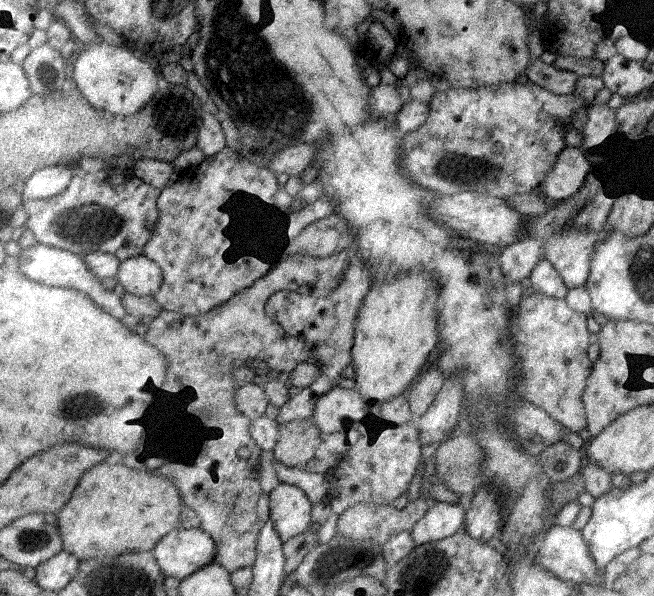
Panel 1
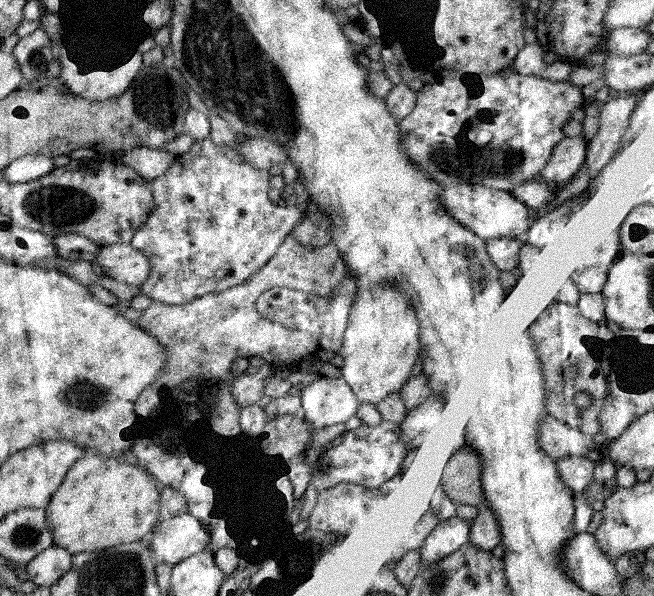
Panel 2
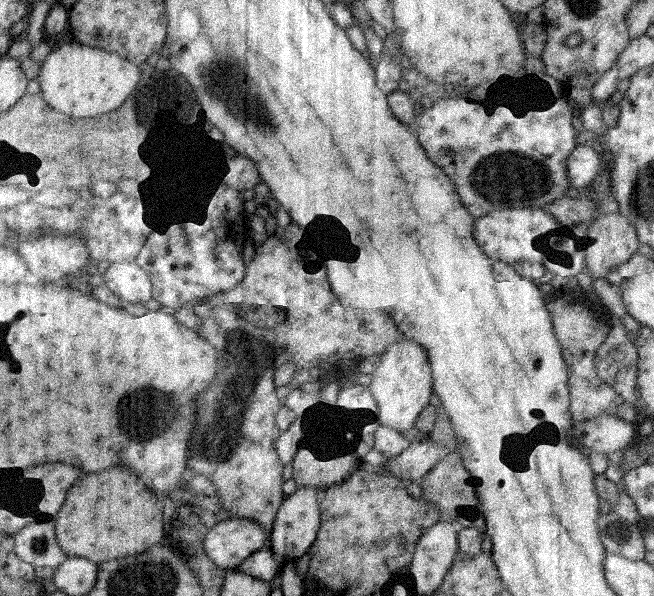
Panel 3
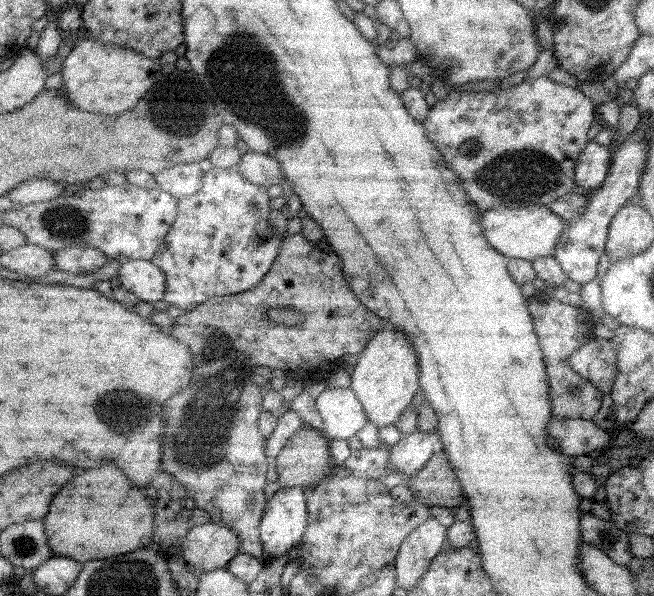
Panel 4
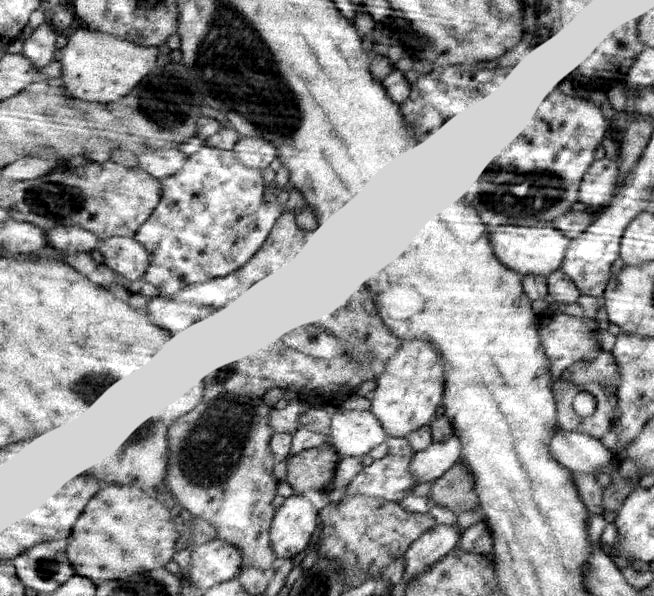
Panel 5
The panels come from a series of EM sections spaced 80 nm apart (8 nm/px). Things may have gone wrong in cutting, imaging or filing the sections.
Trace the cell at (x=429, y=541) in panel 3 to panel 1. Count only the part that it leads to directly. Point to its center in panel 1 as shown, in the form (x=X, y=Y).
(x=444, y=519)

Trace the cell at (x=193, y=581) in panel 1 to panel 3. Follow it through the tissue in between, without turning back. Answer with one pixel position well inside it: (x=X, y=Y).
(x=244, y=595)

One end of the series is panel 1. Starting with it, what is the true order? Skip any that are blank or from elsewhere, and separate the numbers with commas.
1, 2, 5, 4, 3

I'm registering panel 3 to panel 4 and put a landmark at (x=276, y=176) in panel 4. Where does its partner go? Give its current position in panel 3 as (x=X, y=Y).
(x=260, y=178)

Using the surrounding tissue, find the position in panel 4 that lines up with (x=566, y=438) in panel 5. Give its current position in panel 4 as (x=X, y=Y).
(x=554, y=423)

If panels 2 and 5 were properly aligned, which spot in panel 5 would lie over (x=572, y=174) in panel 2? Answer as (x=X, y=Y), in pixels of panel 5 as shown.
(x=596, y=200)

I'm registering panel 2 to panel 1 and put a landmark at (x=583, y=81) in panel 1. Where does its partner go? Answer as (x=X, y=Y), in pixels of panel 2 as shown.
(x=574, y=73)

